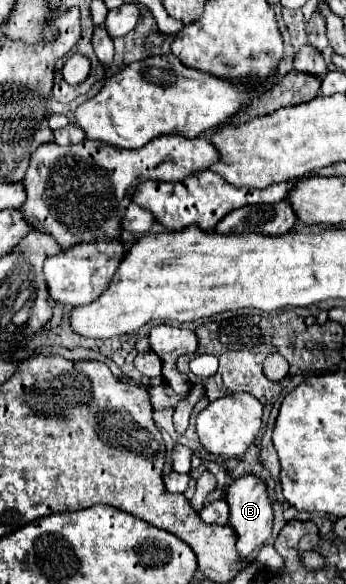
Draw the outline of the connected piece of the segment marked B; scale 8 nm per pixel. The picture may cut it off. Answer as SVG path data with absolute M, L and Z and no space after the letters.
M253 472L233 480L227 490L227 504L229 504L229 526L237 532L239 538L237 552L241 558L247 558L255 550L255 546L265 544L273 532L273 506L269 500L265 480L255 476Z

